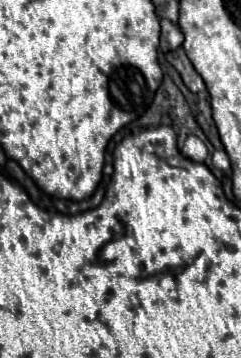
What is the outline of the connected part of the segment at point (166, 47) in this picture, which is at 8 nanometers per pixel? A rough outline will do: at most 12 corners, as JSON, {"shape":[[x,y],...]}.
{"shape":[[161,19],[161,51],[183,45],[183,33],[169,19]]}

